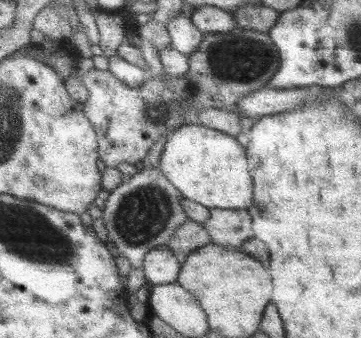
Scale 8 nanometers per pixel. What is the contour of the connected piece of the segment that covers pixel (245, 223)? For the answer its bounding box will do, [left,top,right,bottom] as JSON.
[204,208,256,247]

